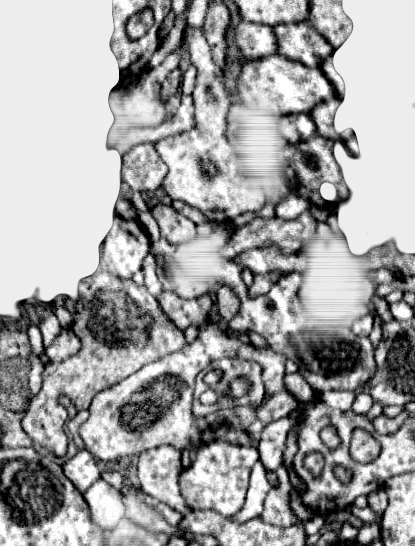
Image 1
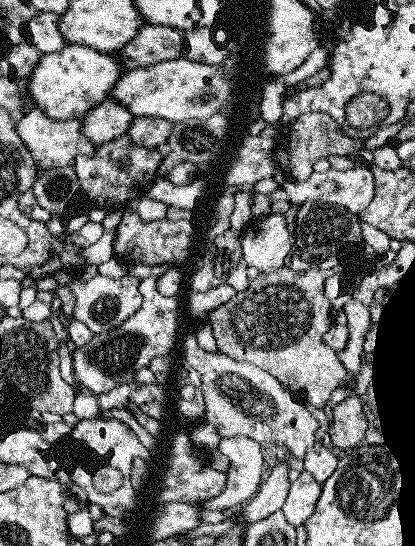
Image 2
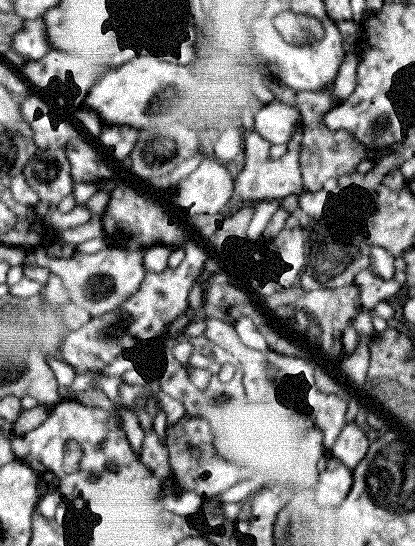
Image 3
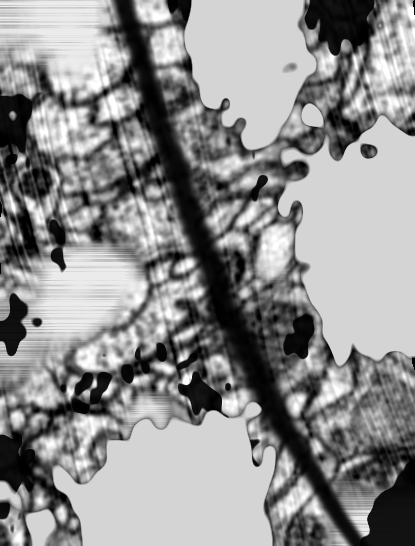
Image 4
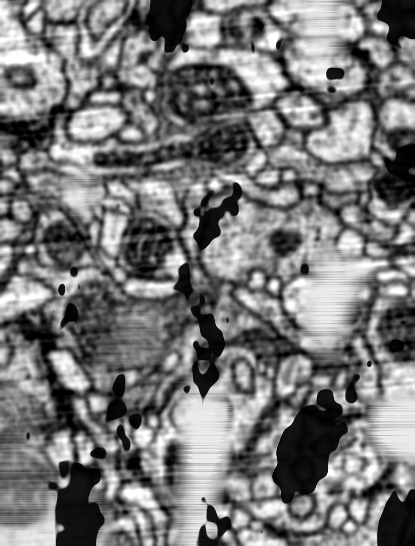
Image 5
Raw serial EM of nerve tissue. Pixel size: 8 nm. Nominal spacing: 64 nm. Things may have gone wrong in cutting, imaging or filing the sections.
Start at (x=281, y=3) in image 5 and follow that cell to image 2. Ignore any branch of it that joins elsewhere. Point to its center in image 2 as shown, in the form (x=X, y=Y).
(x=101, y=20)

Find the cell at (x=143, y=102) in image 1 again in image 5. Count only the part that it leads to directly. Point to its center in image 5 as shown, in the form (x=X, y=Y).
(x=92, y=123)

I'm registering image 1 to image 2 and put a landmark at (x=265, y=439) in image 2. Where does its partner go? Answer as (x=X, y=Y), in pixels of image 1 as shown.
(x=134, y=442)

